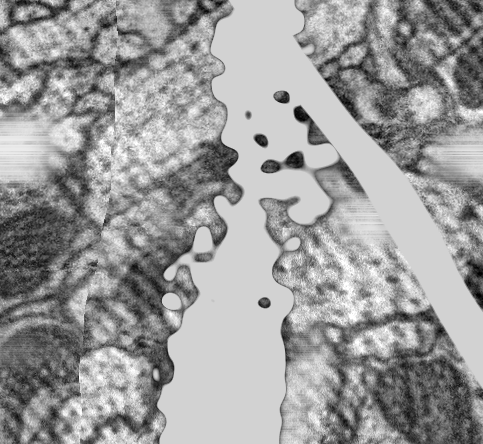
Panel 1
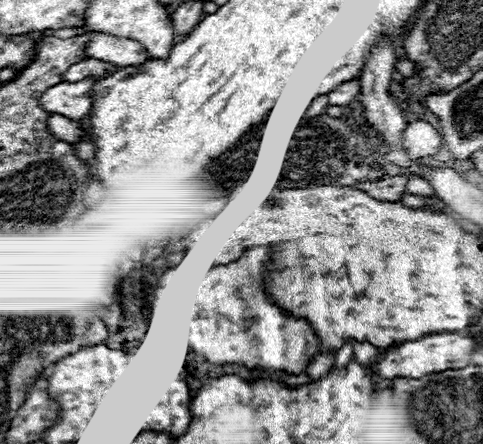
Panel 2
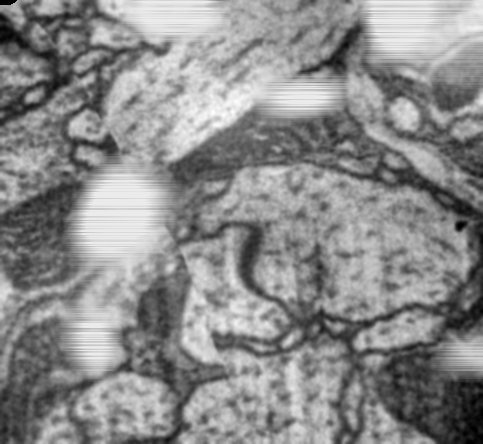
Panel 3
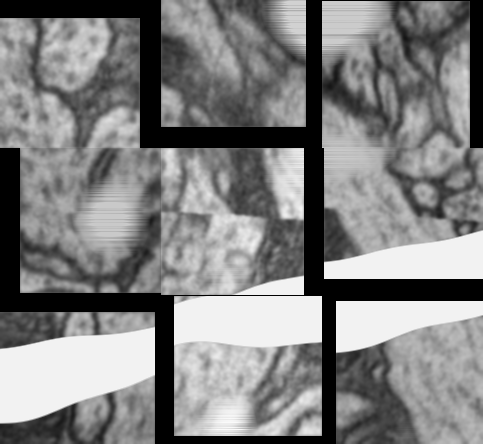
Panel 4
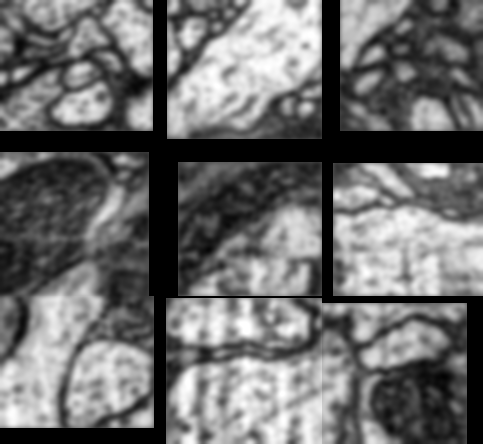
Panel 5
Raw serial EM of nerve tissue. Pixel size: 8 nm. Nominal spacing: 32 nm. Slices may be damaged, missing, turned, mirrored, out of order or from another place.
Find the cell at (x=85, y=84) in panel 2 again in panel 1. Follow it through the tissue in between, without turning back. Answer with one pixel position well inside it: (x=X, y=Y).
(x=70, y=135)

